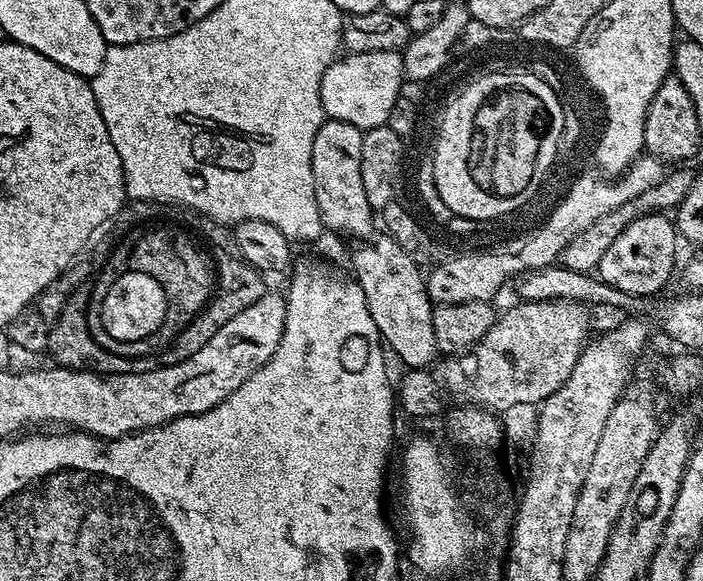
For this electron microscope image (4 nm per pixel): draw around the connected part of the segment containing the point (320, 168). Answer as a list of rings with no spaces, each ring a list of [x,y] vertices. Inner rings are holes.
[[[325,119],[323,126],[318,130],[318,134],[314,134],[314,150],[312,151],[312,173],[314,174],[314,194],[318,202],[318,214],[320,215],[321,225],[325,229],[328,228],[332,232],[341,232],[344,236],[364,236],[360,238],[368,238],[373,235],[372,232],[372,216],[374,210],[370,206],[370,202],[366,202],[366,190],[362,187],[362,138],[364,132],[361,129],[350,126],[350,122],[338,122],[337,120]]]

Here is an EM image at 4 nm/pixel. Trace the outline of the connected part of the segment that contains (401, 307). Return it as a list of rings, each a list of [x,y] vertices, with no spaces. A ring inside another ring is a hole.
[[[387,234],[378,236],[361,243],[364,245],[352,256],[351,271],[362,286],[362,294],[366,294],[366,306],[370,310],[370,318],[374,318],[374,326],[378,326],[381,341],[390,349],[391,355],[393,352],[405,364],[403,366],[405,369],[428,368],[438,359],[438,353],[432,321],[434,303],[428,296],[425,273],[421,265],[411,260],[406,250],[402,250],[402,246],[398,246],[398,242],[394,242],[391,236]]]

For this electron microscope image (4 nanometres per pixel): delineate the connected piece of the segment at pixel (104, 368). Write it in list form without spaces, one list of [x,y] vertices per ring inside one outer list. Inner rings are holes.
[[[82,283],[71,292],[70,298],[63,304],[62,310],[56,320],[51,321],[49,327],[47,355],[52,355],[57,365],[62,368],[73,368],[79,372],[93,372],[94,374],[138,374],[149,372],[158,367],[156,356],[133,355],[131,360],[128,356],[119,356],[116,352],[107,352],[98,341],[92,337],[88,329],[88,308],[92,306],[93,287]]]

